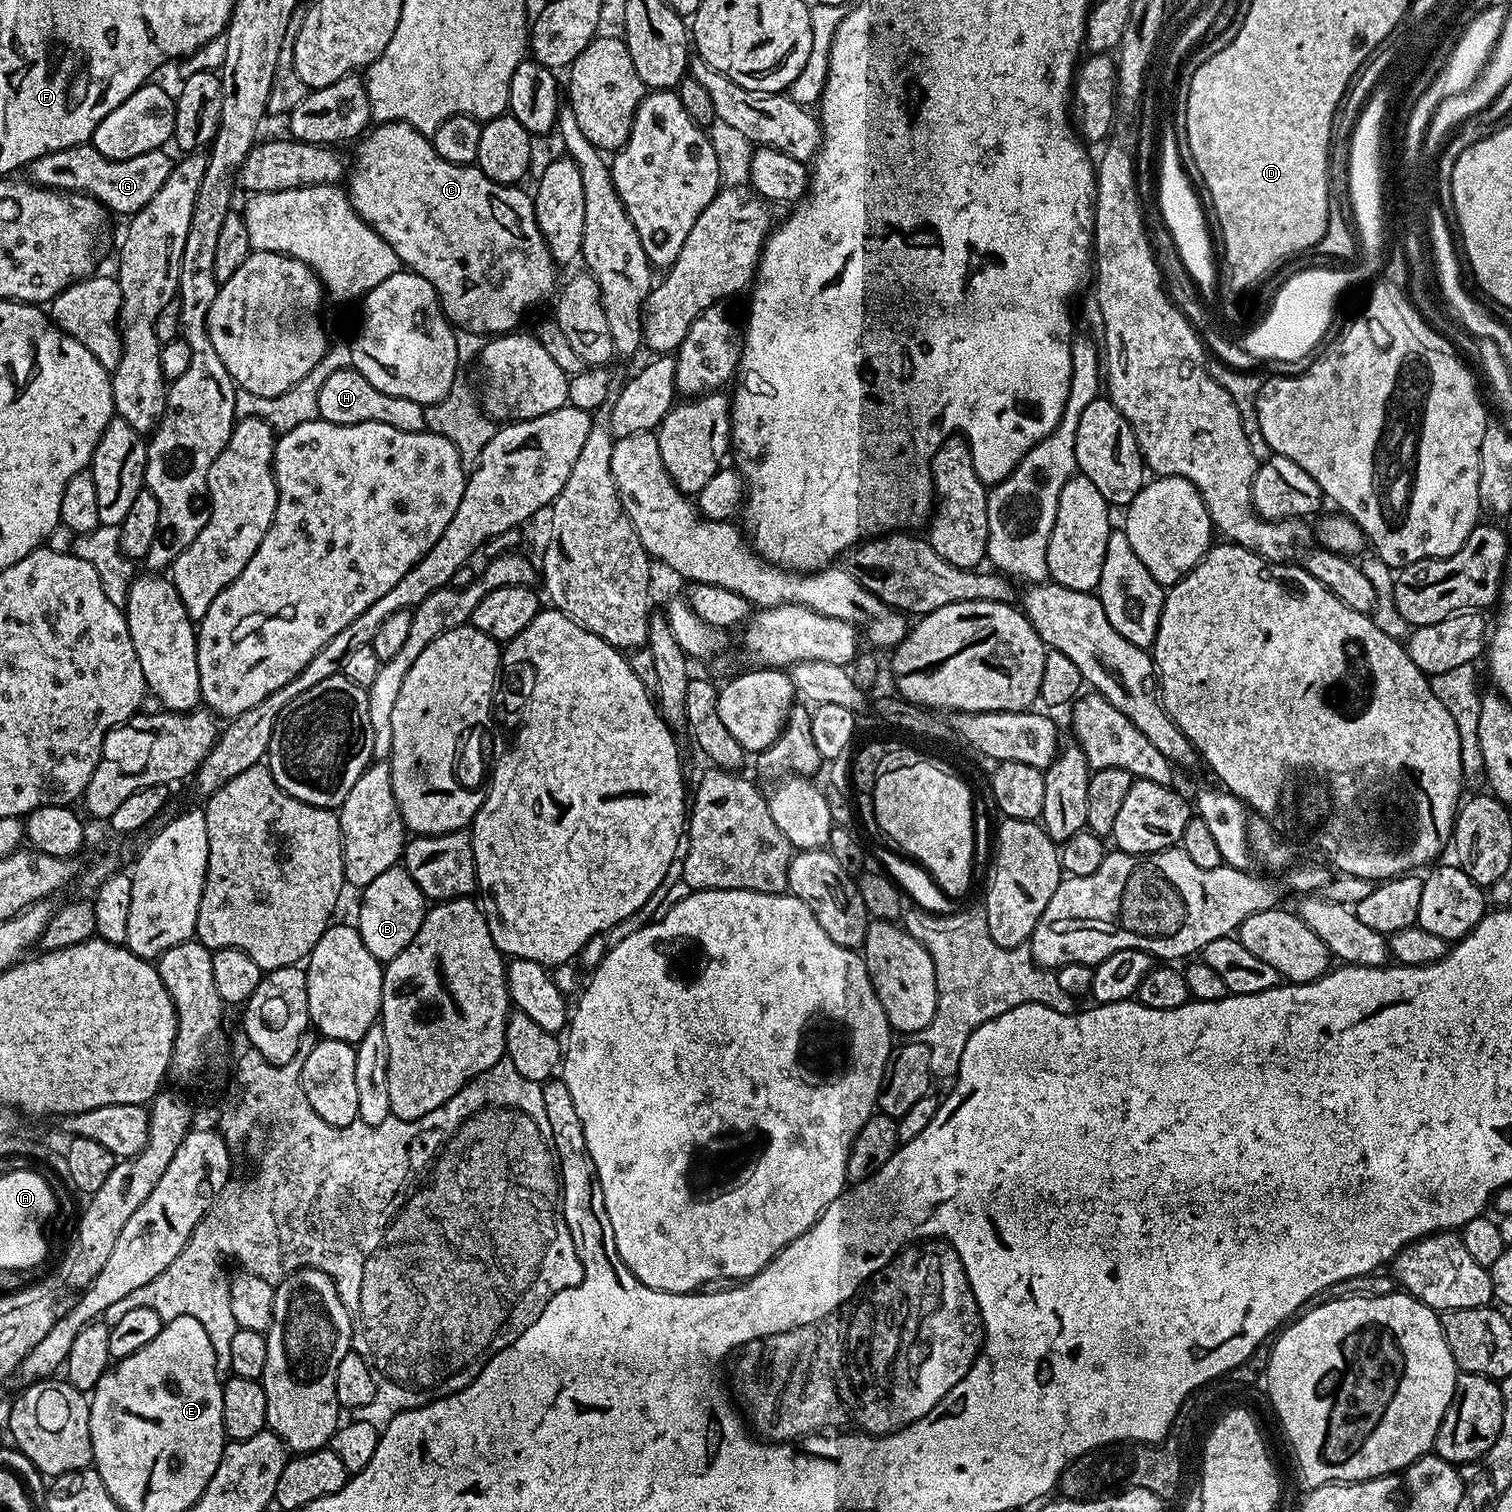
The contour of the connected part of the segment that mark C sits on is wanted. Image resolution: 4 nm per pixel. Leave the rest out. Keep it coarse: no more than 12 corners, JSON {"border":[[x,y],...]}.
{"border":[[377,123],[354,210],[449,324],[507,334],[553,295],[533,197]]}

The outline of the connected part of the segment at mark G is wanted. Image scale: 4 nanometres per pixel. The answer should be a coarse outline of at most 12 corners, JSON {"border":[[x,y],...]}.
{"border":[[91,143],[27,165],[31,183],[82,192],[131,218],[162,190],[167,151],[111,160]]}

